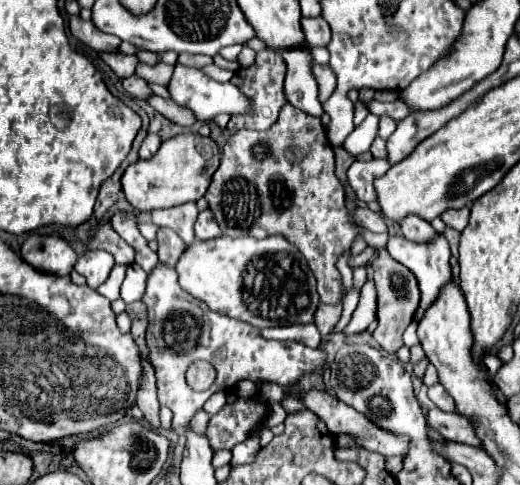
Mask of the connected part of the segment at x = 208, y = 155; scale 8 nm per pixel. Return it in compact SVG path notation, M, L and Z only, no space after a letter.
M180 133L162 143L158 153L144 161L138 159L132 163L120 183L128 203L142 213L150 213L154 209L166 209L174 205L182 205L186 201L198 201L204 197L214 171L220 165L218 145L210 137L200 137L198 133Z

